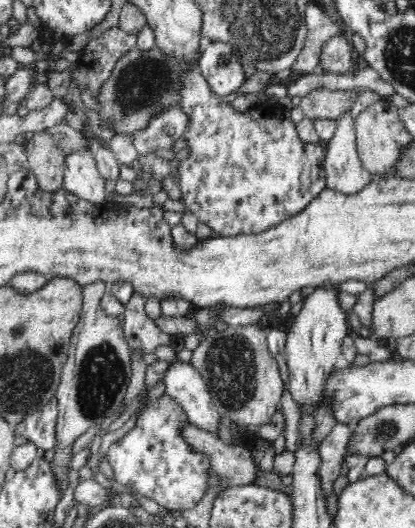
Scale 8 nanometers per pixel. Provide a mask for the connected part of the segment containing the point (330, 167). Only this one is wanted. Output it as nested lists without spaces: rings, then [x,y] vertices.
[[[346,111],[336,119],[338,127],[332,138],[324,143],[324,171],[326,187],[344,195],[354,195],[371,182],[371,174],[364,169],[355,140],[355,119]]]

